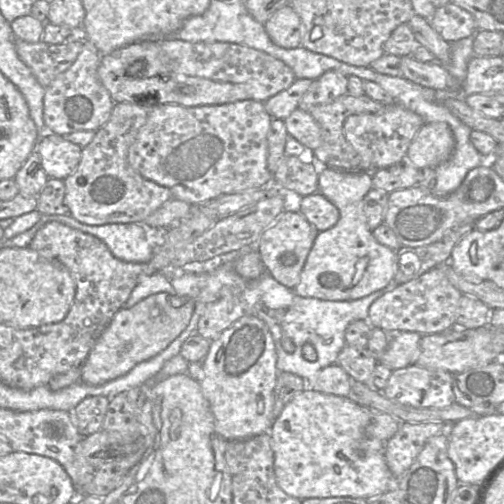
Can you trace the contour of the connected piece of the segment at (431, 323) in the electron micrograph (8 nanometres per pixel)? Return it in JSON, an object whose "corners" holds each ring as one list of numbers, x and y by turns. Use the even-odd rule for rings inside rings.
{"corners":[[436,266,418,278,399,284,393,290,375,300,369,308,369,323,385,332,417,332,421,335,442,333,456,325,458,305,462,293,448,280,440,266]]}

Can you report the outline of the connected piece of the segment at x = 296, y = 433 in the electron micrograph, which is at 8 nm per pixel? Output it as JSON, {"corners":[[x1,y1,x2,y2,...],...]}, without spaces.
{"corners":[[309,387,295,395,270,428,274,473,278,486,288,495,308,498,351,497,371,500,388,491,394,478,387,466,383,443,366,437,370,410,349,397,325,394]]}

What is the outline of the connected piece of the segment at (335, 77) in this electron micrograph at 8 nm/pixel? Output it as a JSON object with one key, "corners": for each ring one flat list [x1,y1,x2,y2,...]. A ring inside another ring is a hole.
{"corners":[[327,71,312,81,299,101,298,108,308,112,313,106,332,102,348,92,348,76,338,71]]}

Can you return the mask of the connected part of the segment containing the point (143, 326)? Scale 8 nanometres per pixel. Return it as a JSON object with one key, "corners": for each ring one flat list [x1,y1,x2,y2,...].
{"corners":[[160,292,144,298,131,308,122,307,81,365,80,381,100,385,125,375,138,363,155,357,186,329,194,306,194,301,189,297]]}

